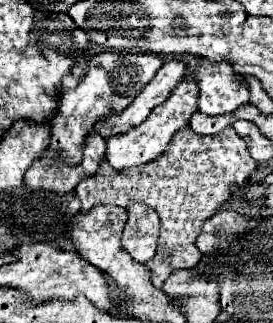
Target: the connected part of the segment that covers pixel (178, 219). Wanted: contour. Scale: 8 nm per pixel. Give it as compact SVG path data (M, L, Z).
M187 126L175 132L169 148L161 152L157 160L121 172L113 172L104 160L94 176L77 184L75 192L81 198L83 210L91 210L97 204L127 206L129 200L135 200L149 204L159 214L159 248L145 266L151 270L153 286L161 288L173 270L193 268L199 262L201 254L195 246L195 238L199 236L203 222L231 198L231 186L247 182L255 168L257 162L249 156L245 140L237 136L233 126L211 136L199 136Z

